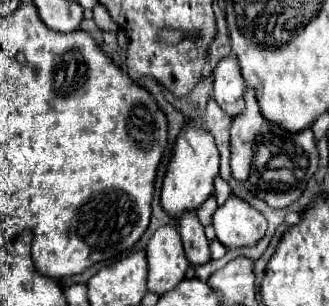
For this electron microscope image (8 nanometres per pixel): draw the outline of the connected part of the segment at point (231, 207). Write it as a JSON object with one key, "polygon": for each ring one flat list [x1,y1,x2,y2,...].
{"polygon":[[230,195,212,215,216,237,226,247,254,245,266,233,266,219,244,199]]}

